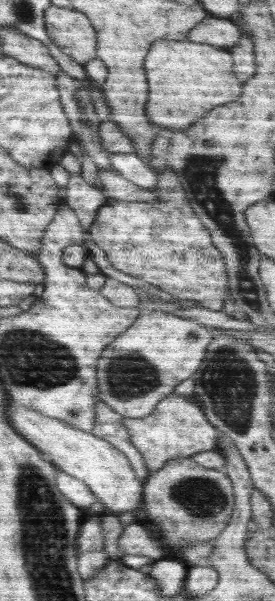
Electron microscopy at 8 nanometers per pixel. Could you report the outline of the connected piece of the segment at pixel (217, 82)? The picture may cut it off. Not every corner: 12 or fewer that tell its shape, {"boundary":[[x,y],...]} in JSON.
{"boundary":[[161,40],[145,58],[157,129],[241,96],[230,52]]}

